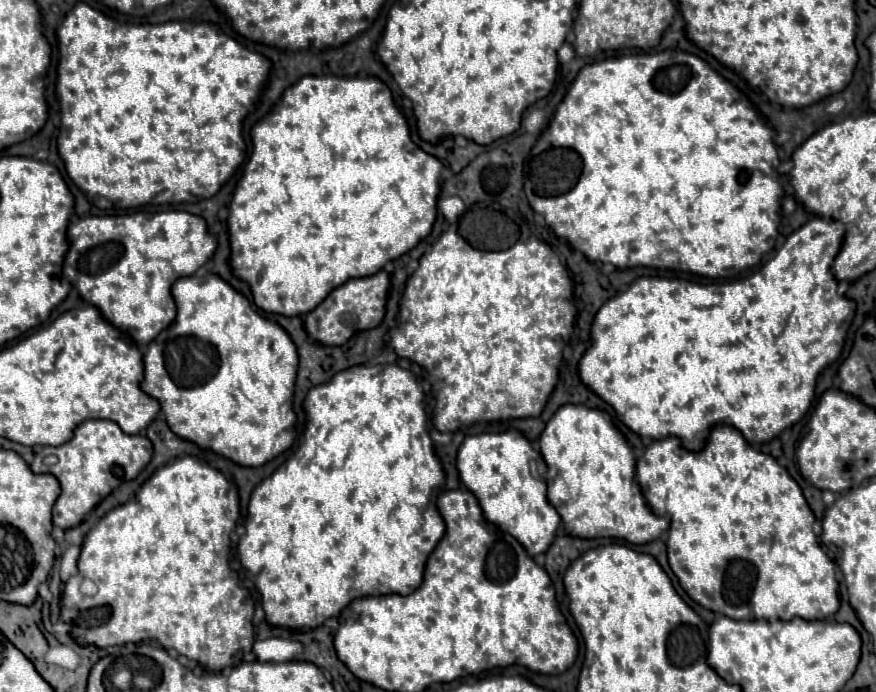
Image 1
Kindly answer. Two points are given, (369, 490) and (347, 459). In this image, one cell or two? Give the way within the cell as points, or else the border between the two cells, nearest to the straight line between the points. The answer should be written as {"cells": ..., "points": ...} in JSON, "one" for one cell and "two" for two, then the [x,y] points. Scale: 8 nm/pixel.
{"cells":"one","points":[[364,471]]}

